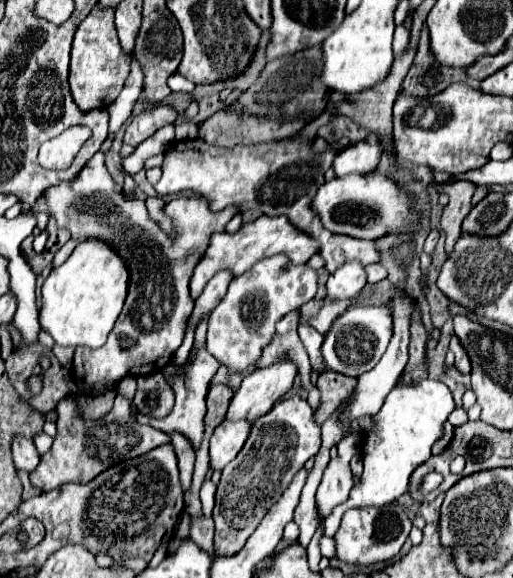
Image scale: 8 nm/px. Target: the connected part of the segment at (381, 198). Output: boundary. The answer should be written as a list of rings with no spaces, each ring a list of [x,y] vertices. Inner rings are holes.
[[[346,175],[346,177],[334,177],[332,181],[326,181],[318,193],[312,199],[312,209],[320,215],[322,225],[332,231],[332,233],[344,233],[350,237],[358,237],[358,239],[378,239],[388,231],[396,231],[396,233],[414,233],[414,225],[418,215],[414,211],[410,211],[410,199],[406,197],[406,193],[402,193],[390,179],[386,179],[384,175]]]

